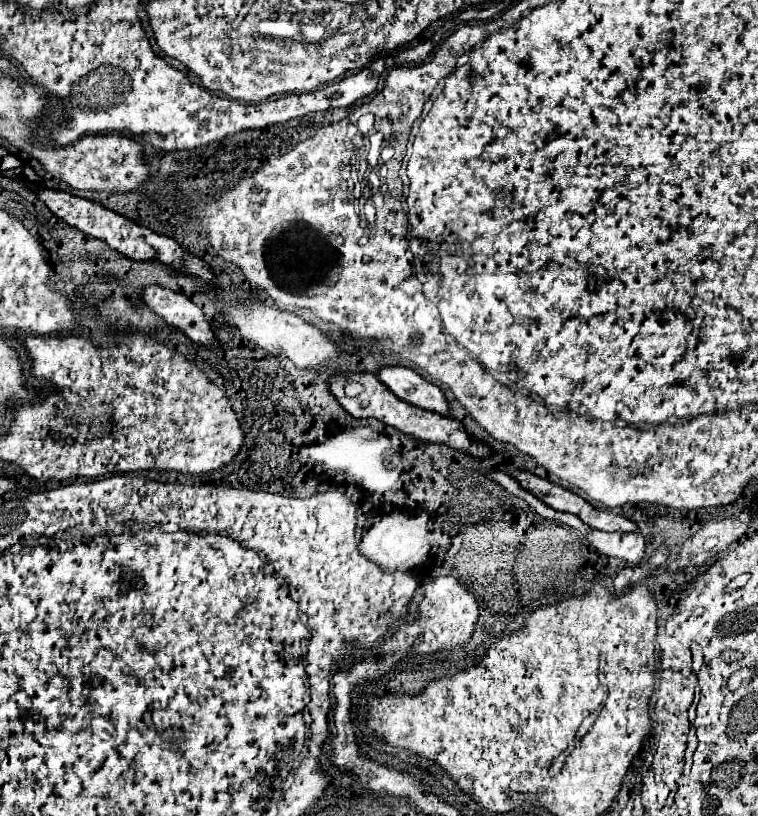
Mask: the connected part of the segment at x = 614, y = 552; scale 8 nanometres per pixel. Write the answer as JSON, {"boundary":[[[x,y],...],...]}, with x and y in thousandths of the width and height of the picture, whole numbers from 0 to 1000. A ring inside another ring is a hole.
{"boundary":[[[780,650],[774,662],[798,681],[817,684],[830,694],[840,694],[851,684],[851,659],[843,652],[793,652]]]}

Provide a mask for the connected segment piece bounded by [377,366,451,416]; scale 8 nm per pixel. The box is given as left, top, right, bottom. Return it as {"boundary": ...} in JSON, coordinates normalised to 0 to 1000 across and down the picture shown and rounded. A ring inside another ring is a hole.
{"boundary":[[[518,449],[518,451],[503,451],[497,461],[508,473],[513,473],[513,478],[518,478],[518,483],[532,488],[534,493],[553,498],[555,502],[569,502],[582,510],[592,510],[595,500],[584,478],[558,466],[545,453]]]}

